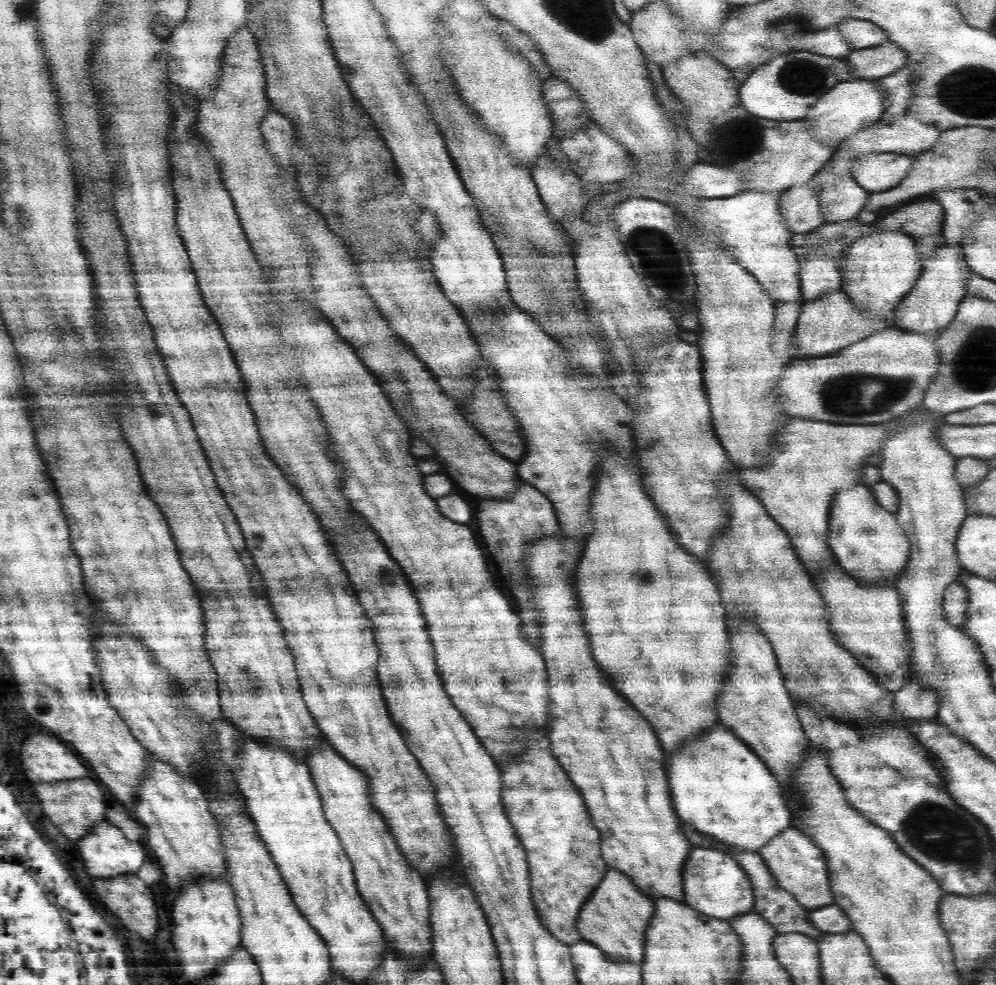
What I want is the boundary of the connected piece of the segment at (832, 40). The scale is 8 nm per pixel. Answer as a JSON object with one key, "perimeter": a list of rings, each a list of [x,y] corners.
{"perimeter":[[[828,28],[822,32],[814,32],[814,34],[804,34],[804,36],[798,34],[796,38],[790,38],[788,45],[834,58],[849,55],[854,49],[844,41],[842,33],[836,28]]]}

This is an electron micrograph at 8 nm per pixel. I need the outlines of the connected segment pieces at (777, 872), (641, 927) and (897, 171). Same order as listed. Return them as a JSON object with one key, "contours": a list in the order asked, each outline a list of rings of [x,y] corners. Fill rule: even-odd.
{"contours":[[[[792,826],[782,830],[757,854],[770,869],[777,885],[792,894],[804,908],[820,909],[836,903],[829,885],[829,860],[826,859],[826,852],[799,830]]],[[[610,866],[601,881],[602,886],[598,886],[598,890],[593,890],[588,900],[581,906],[582,914],[578,914],[575,924],[581,936],[580,940],[596,945],[614,962],[640,964],[645,955],[645,932],[653,921],[652,900],[646,898],[642,891],[630,882],[630,878],[624,876],[624,873]]],[[[870,152],[852,162],[852,176],[864,190],[882,192],[898,186],[910,172],[915,156]]]]}

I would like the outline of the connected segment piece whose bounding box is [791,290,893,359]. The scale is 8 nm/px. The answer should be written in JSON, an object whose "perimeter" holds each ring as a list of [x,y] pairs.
{"perimeter":[[[842,290],[834,291],[822,299],[802,303],[795,336],[791,340],[792,349],[803,359],[829,356],[887,329],[888,326],[893,326],[893,321],[879,321],[879,318],[873,319],[869,314],[858,312]]]}

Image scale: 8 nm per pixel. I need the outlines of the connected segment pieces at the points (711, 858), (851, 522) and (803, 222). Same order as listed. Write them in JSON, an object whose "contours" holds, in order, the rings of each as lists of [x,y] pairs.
{"contours":[[[[694,848],[690,862],[686,862],[684,886],[686,886],[686,904],[690,904],[698,913],[723,921],[732,921],[753,912],[754,893],[749,875],[741,864],[718,850]]],[[[861,483],[841,490],[833,496],[829,513],[827,542],[838,566],[846,569],[861,586],[867,588],[895,588],[909,561],[911,544],[898,524],[895,513],[882,508],[874,498],[870,486]]],[[[814,179],[781,193],[778,203],[780,203],[780,213],[782,213],[782,223],[790,232],[807,233],[825,223],[818,195],[810,185],[812,182]]]]}

